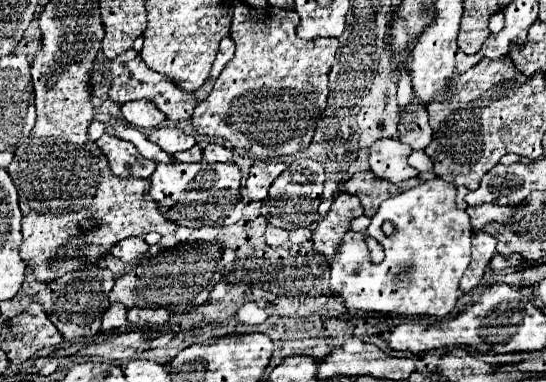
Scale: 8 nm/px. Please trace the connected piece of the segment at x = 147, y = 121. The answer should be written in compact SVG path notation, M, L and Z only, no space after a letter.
M140 99L140 101L128 101L128 103L122 103L120 105L120 111L124 115L124 119L134 125L134 127L140 127L140 129L148 129L148 127L158 127L166 117L156 111L156 107L146 101L146 99Z

